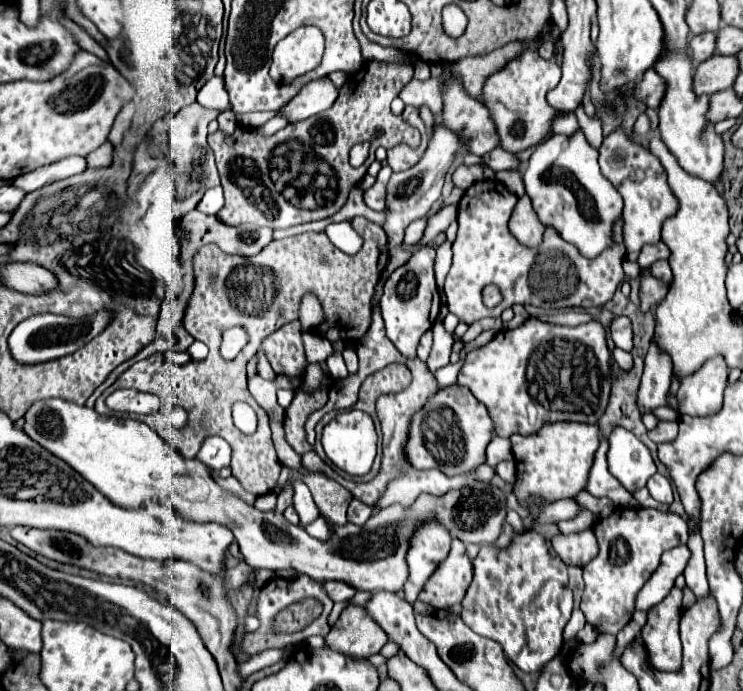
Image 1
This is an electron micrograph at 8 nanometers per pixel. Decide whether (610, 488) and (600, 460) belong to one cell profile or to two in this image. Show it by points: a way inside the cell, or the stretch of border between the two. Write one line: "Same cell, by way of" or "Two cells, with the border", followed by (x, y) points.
Same cell, by way of (600, 474)

